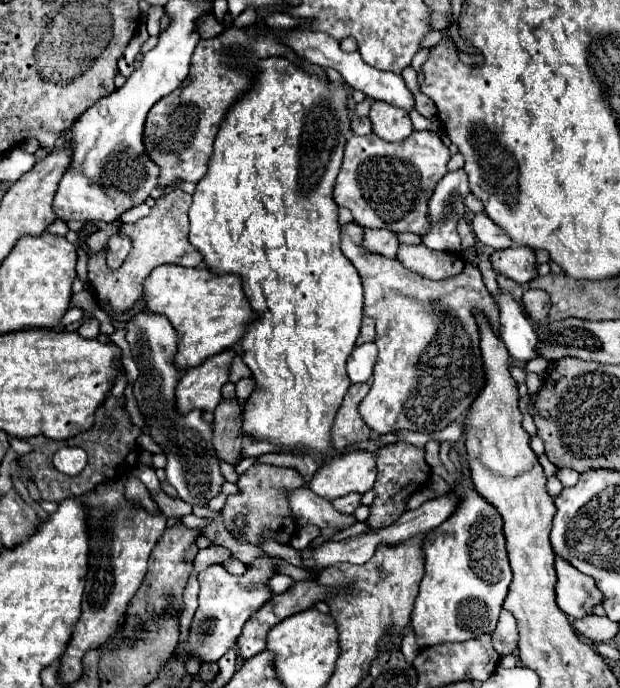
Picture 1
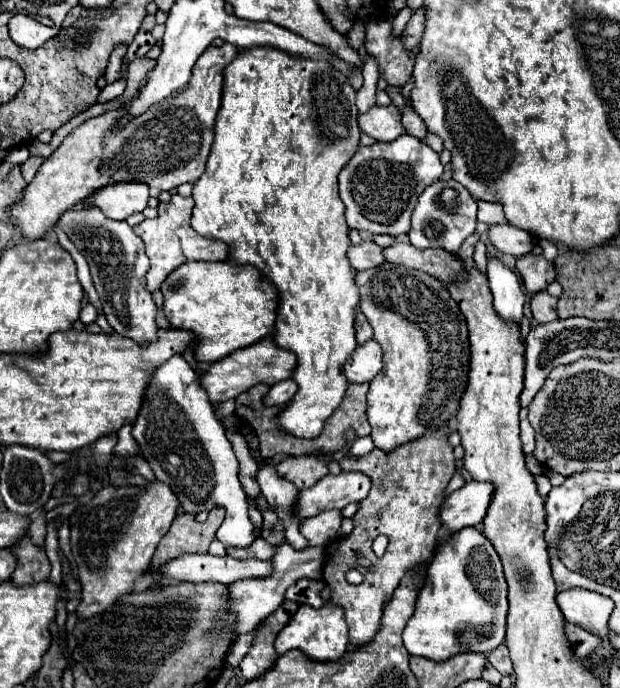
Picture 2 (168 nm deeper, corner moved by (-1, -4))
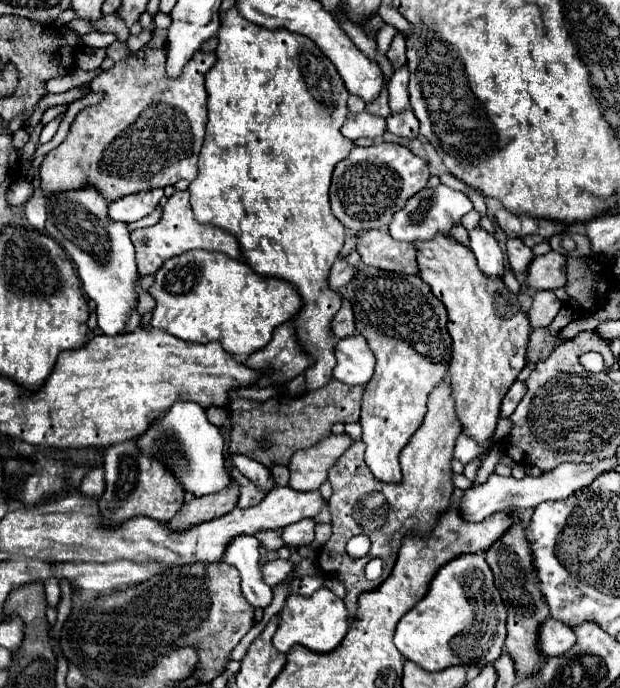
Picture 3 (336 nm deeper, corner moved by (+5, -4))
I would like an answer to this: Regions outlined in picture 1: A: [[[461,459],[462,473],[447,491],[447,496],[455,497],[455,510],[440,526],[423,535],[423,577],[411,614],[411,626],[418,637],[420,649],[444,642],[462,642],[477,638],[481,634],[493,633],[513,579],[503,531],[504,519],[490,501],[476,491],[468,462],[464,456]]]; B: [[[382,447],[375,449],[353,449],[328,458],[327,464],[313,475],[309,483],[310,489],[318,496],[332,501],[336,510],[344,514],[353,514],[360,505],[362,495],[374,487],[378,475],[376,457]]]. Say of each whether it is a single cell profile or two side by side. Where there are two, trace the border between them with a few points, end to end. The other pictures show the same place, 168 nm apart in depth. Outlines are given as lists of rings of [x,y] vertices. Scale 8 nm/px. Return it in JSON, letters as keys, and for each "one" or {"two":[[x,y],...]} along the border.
{"A":"one","B":{"two":[[362,494],[353,491],[340,495],[333,501]]}}

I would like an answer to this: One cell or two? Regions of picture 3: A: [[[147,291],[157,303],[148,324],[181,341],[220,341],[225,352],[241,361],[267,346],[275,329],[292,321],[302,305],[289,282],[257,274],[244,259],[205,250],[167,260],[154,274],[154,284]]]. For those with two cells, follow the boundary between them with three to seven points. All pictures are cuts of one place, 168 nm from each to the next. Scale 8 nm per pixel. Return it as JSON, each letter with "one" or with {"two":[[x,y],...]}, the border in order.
{"A":"one"}

